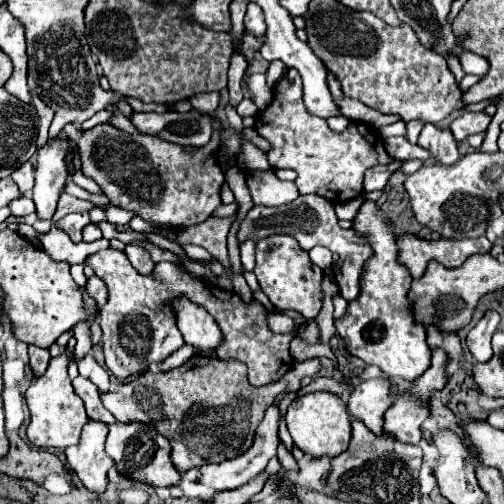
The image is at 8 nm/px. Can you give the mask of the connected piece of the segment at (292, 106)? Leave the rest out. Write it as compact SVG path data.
M292 68L286 70L274 86L274 98L270 106L256 116L254 128L270 142L266 156L272 168L296 170L300 194L318 194L334 204L348 202L362 194L362 176L370 166L392 162L380 132L372 126L352 120L344 132L334 132L324 118L308 114L302 100L302 78Z

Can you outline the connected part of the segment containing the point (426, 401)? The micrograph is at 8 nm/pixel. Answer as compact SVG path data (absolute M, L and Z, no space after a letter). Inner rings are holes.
M432 348L432 366L426 370L426 374L422 374L418 380L414 380L412 388L406 390L402 396L398 396L396 402L388 408L388 412L384 416L386 434L394 434L400 442L410 442L410 444L418 444L422 440L420 426L430 416L430 398L434 396L434 392L442 390L450 380L446 368L448 368L448 354L444 354L444 350L440 350L440 348Z

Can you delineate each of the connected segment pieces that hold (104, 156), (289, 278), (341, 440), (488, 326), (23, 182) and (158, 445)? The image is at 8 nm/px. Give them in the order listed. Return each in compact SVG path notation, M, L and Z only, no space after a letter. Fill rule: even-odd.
M66 124L64 134L68 134L68 138L80 146L84 176L92 178L114 206L124 208L124 210L134 210L140 214L140 218L144 218L150 224L172 228L172 230L188 228L188 226L200 224L206 218L210 218L210 214L222 204L220 186L224 184L224 174L216 160L216 152L222 142L220 134L212 134L208 146L200 146L194 152L186 152L184 146L176 146L156 136L128 134L110 124L98 124L88 132L80 132L74 124Z
M270 236L256 242L256 268L254 274L262 292L270 298L270 302L280 310L294 310L300 312L306 320L316 318L322 308L324 292L322 292L322 278L324 272L310 262L306 250L292 236Z
M310 392L294 400L286 414L288 430L296 446L300 446L302 452L312 454L314 458L322 456L338 456L348 448L352 426L350 426L350 414L344 404L344 400L332 392Z
M488 310L486 316L474 328L470 328L468 338L466 338L466 346L468 346L470 354L478 362L488 362L492 358L492 344L490 344L490 340L494 336L496 328L498 328L498 322L500 322L498 312Z
M32 162L22 164L18 170L12 172L12 180L18 184L18 188L24 196L30 194L32 186L34 186L34 164Z
M126 422L126 424L112 424L108 426L108 440L106 440L106 452L112 456L112 460L118 464L118 470L124 476L136 478L136 480L146 480L154 486L176 486L180 480L178 470L174 468L170 460L170 442L166 436L162 436L154 426L148 426L144 422Z

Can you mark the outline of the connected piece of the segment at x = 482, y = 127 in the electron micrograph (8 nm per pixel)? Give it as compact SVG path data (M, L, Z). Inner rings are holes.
M464 112L464 114L458 116L456 120L452 120L450 128L452 128L454 138L456 138L458 142L462 142L462 140L466 140L466 138L472 136L472 134L486 132L490 120L492 120L492 116L488 116L486 112Z

